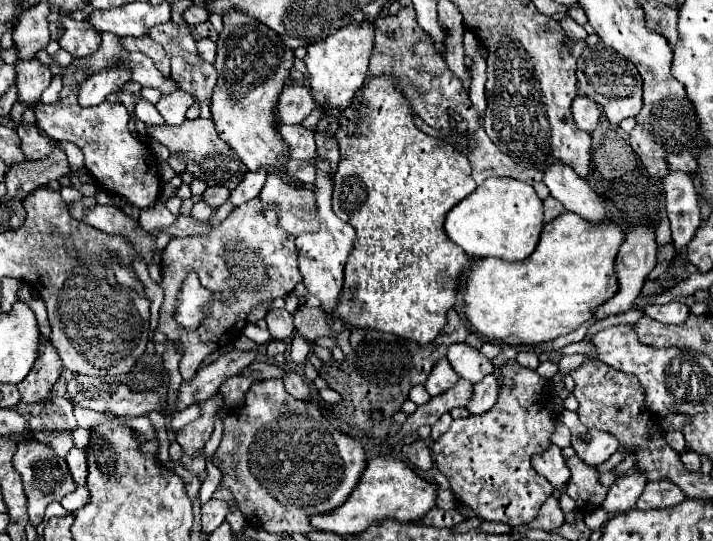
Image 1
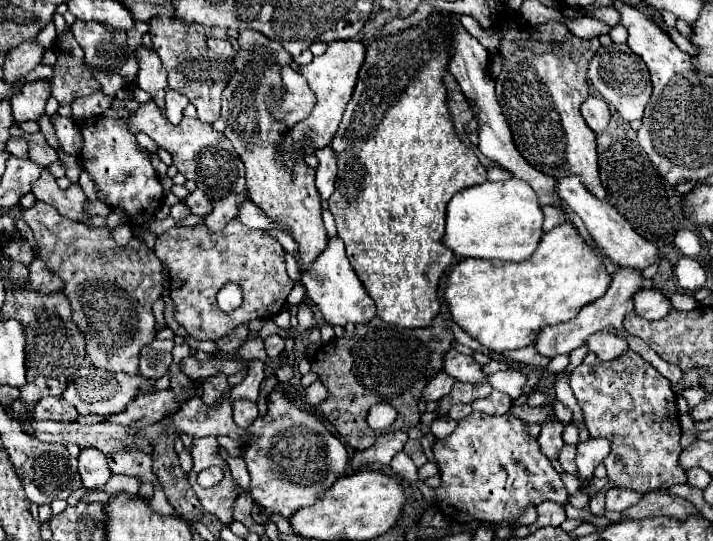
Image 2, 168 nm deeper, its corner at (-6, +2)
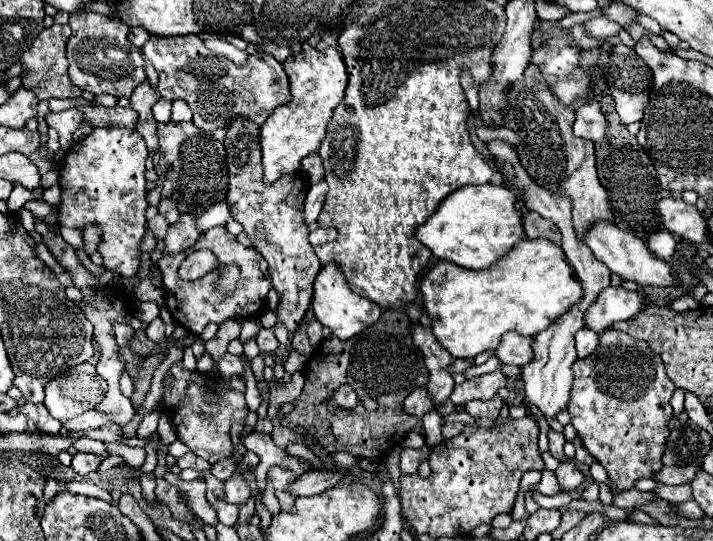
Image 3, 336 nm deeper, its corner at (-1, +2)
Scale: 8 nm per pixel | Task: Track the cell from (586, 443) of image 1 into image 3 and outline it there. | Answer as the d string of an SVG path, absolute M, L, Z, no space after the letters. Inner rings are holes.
M563 461L555 469L555 475L557 475L557 481L559 481L559 491L561 493L571 493L571 491L575 491L585 481L585 477L579 471L579 467L569 463L569 461Z

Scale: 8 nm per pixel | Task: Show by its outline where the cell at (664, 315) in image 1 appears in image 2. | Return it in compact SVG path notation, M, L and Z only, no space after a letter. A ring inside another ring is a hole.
M642 289L634 297L634 311L648 321L660 321L672 311L672 305L664 293L656 289Z

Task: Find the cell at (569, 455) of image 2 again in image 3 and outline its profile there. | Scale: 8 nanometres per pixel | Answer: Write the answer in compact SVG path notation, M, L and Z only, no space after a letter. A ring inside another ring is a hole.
M549 429L547 437L549 437L549 453L551 453L555 459L563 461L563 459L565 459L565 455L563 455L563 445L565 445L563 433L557 433L557 431L551 431L551 429Z

